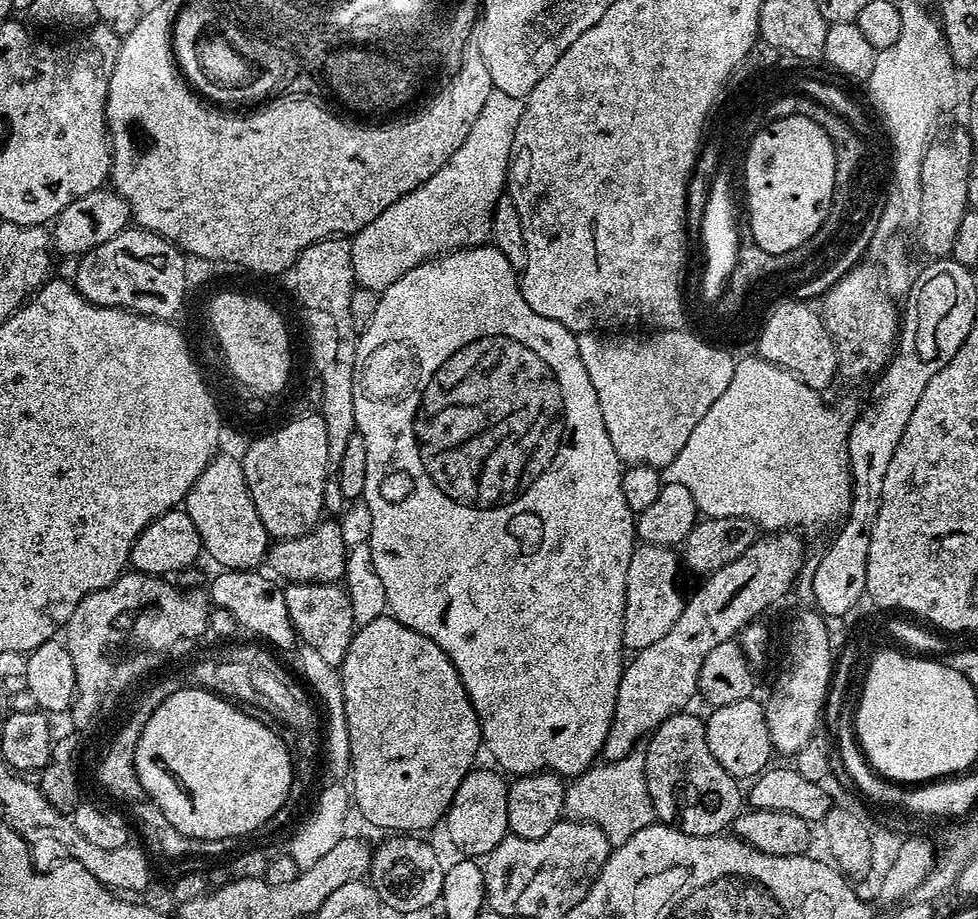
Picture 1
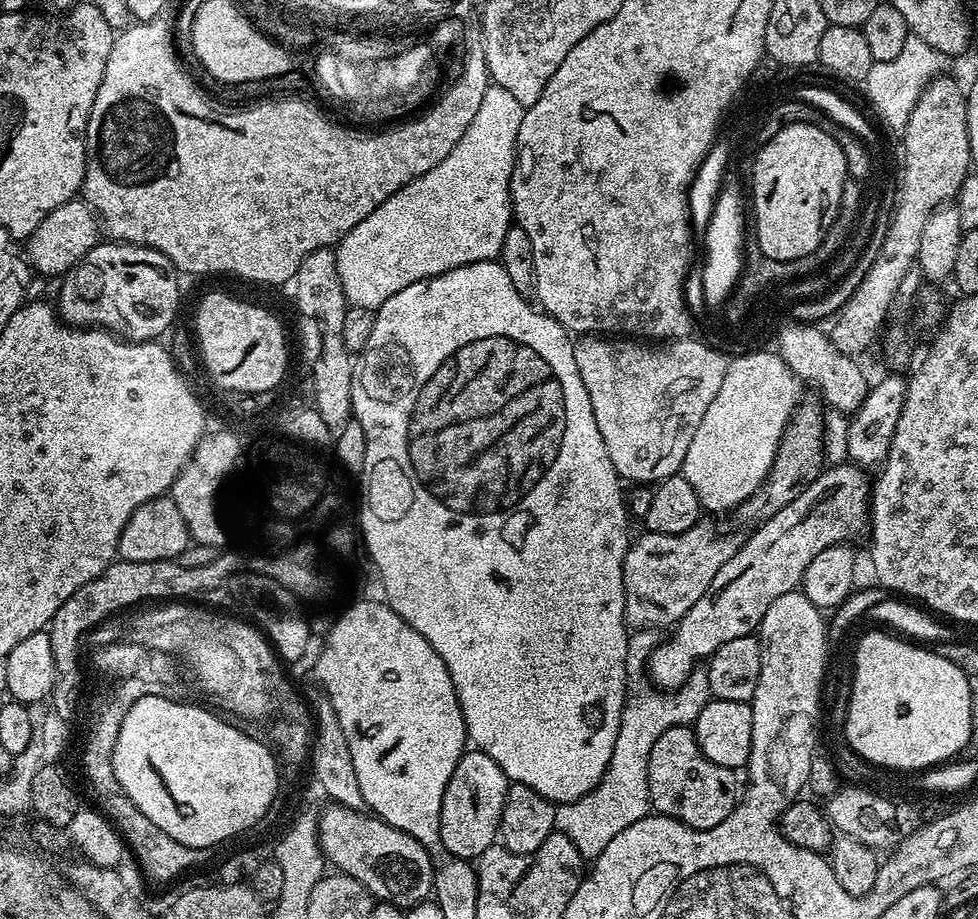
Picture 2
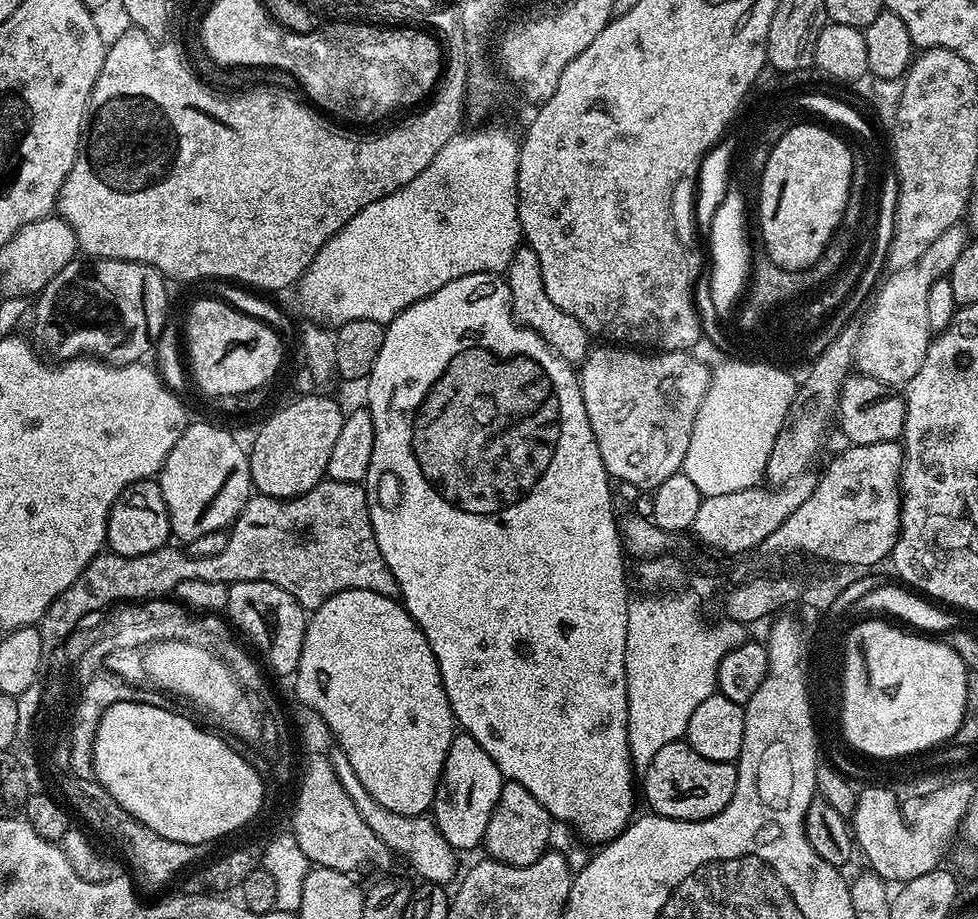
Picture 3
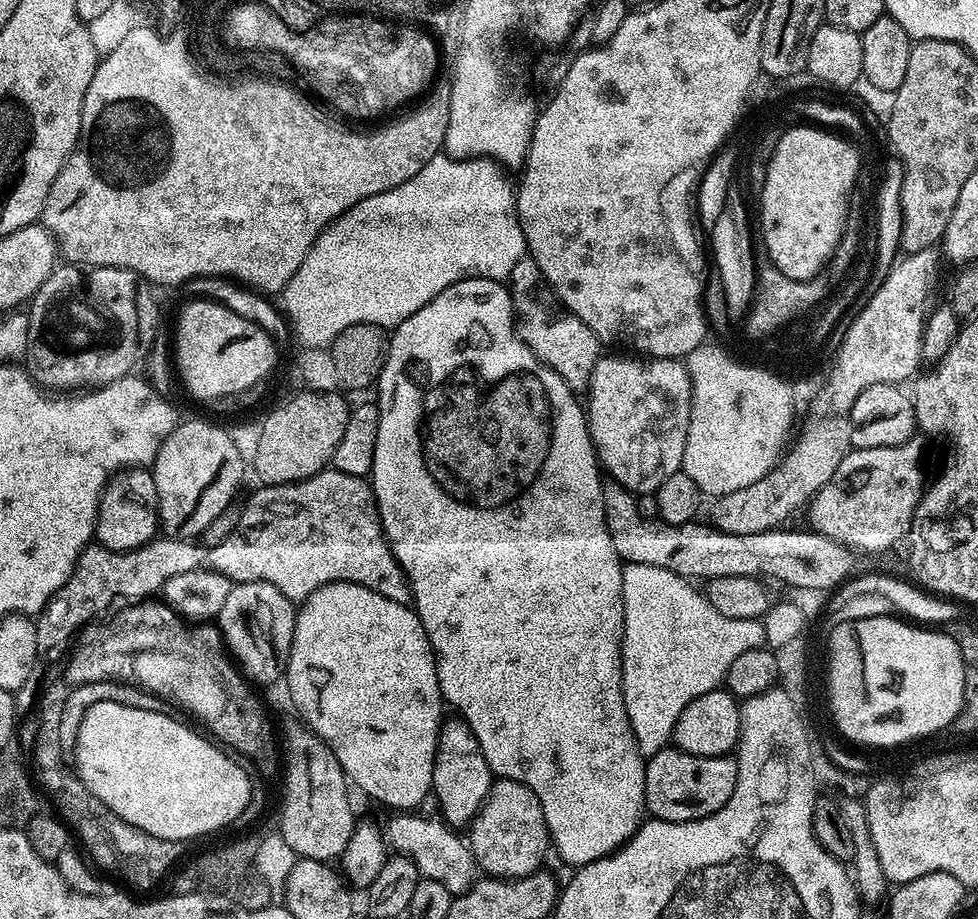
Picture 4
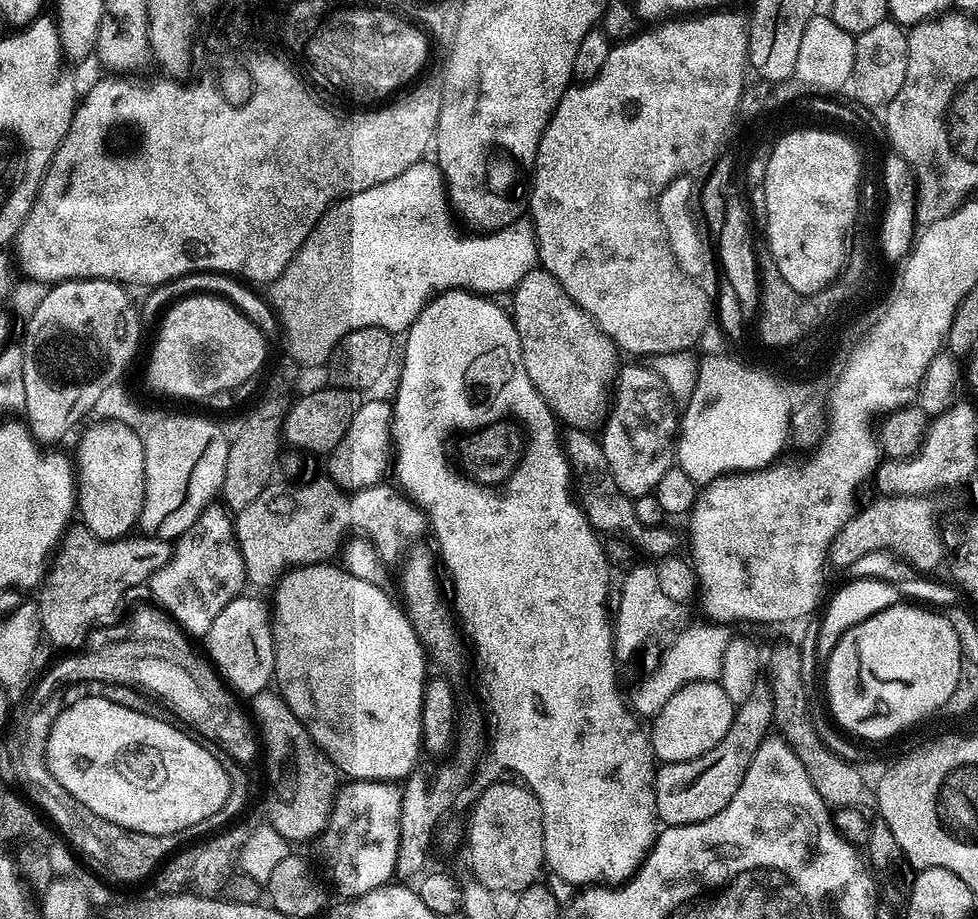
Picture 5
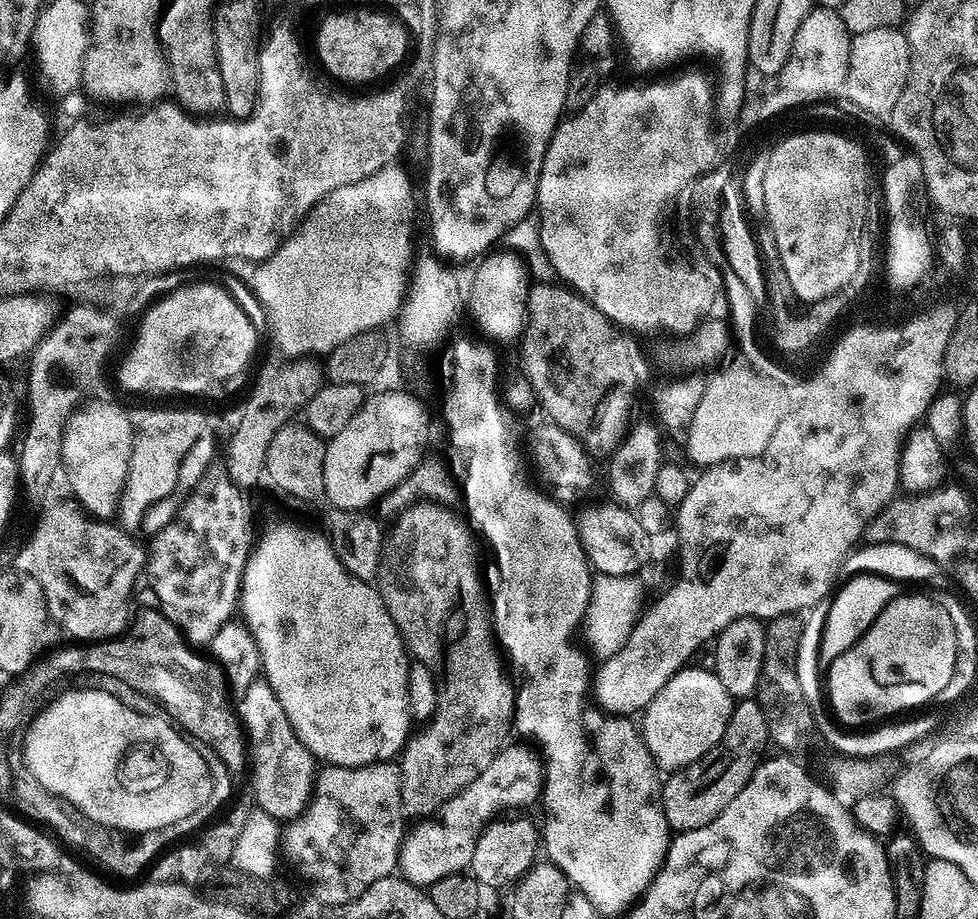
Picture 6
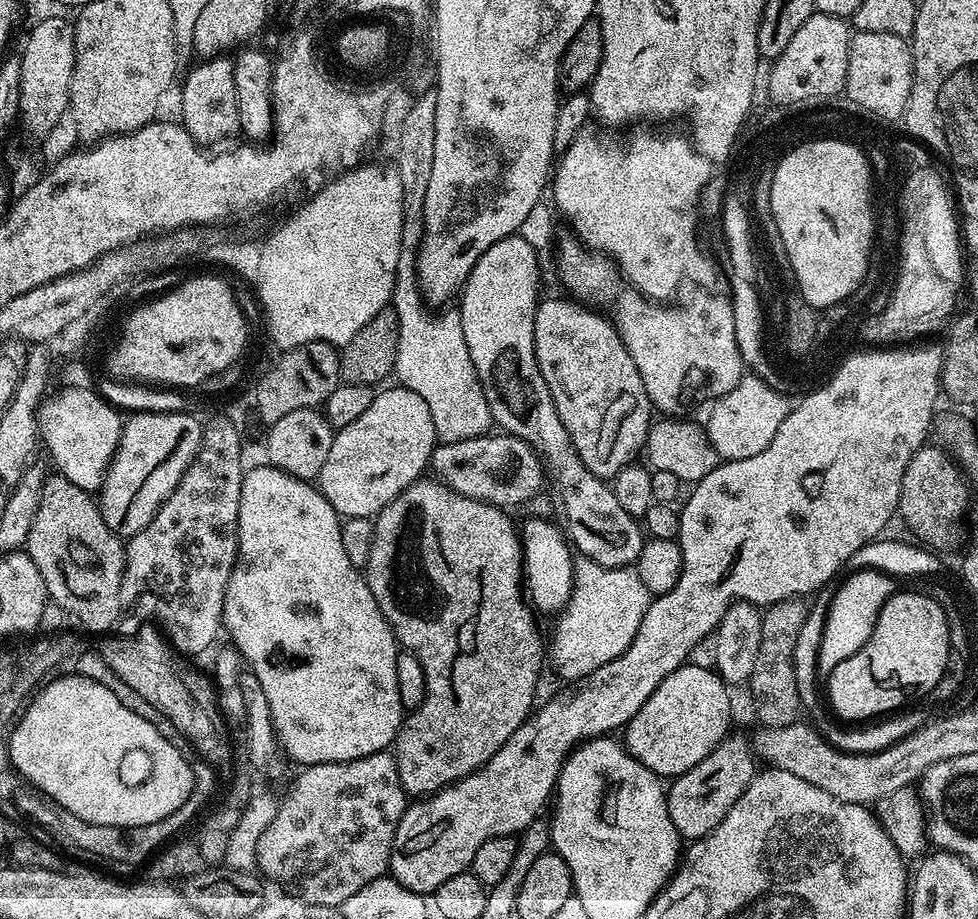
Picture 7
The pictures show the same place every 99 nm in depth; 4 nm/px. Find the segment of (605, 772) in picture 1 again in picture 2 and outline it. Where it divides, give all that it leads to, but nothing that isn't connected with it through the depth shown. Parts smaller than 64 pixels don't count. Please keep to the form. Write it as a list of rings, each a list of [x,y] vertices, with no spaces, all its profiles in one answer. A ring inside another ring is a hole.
[[[636,630],[629,635],[626,670],[628,690],[624,702],[624,712],[620,716],[618,738],[614,742],[614,754],[610,754],[606,774],[594,790],[583,795],[574,803],[559,804],[555,810],[554,830],[570,838],[580,855],[586,860],[600,856],[611,838],[617,837],[627,826],[632,826],[651,811],[649,798],[650,750],[654,742],[671,728],[695,725],[698,714],[702,714],[714,692],[710,688],[708,673],[697,666],[681,688],[661,690],[645,675],[648,660],[655,650],[658,637],[652,630]]]

